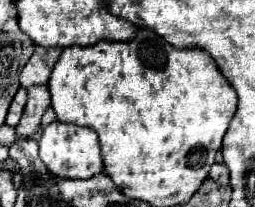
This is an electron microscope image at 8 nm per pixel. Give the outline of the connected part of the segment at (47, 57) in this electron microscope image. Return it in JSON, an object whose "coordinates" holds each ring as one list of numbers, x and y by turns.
{"coordinates":[[37,46,35,54,31,56,31,60,27,62,27,66,23,68,19,80,23,88,31,88,37,84,47,84,53,66,57,64,59,56,61,56,63,48,41,48]]}

